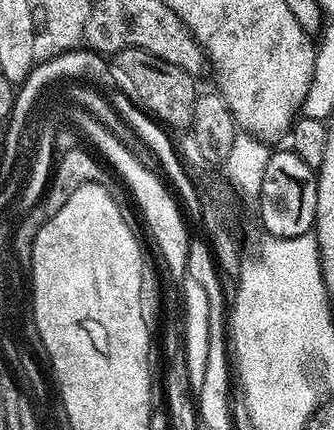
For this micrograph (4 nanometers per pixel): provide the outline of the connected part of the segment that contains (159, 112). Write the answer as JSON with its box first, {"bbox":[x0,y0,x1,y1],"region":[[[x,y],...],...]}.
{"bbox":[109,50,199,127],"region":[[[123,50],[109,59],[109,66],[114,77],[114,86],[122,89],[131,103],[137,104],[147,114],[167,127],[189,127],[194,121],[194,109],[198,99],[199,87],[194,87],[195,75],[184,72],[176,64],[168,64],[168,60],[160,60],[147,50]]]}

